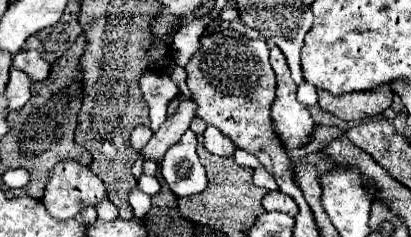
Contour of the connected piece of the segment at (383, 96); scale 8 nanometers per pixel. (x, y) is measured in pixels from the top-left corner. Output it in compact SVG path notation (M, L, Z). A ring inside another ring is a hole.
M381 84L371 92L353 92L343 96L331 96L323 90L317 90L317 94L319 106L323 110L333 112L341 120L363 120L369 116L377 116L393 102L393 92L387 84Z

